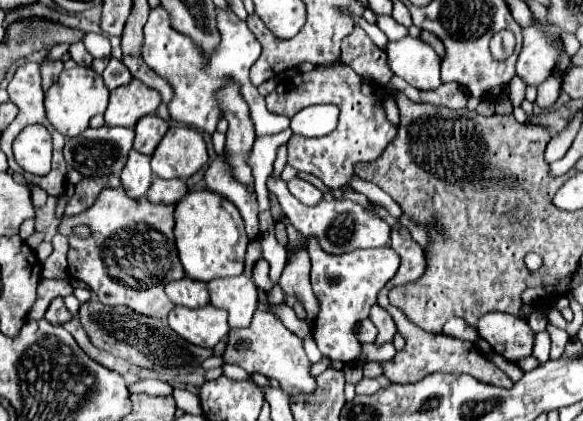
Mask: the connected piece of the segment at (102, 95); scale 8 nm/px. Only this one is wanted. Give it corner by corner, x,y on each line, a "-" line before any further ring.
75,66
73,70
63,70
59,80
45,92
45,110
47,120
53,124
57,132
63,136
79,136
89,128
89,120
107,110
109,90
103,84
103,78
95,74
91,68

